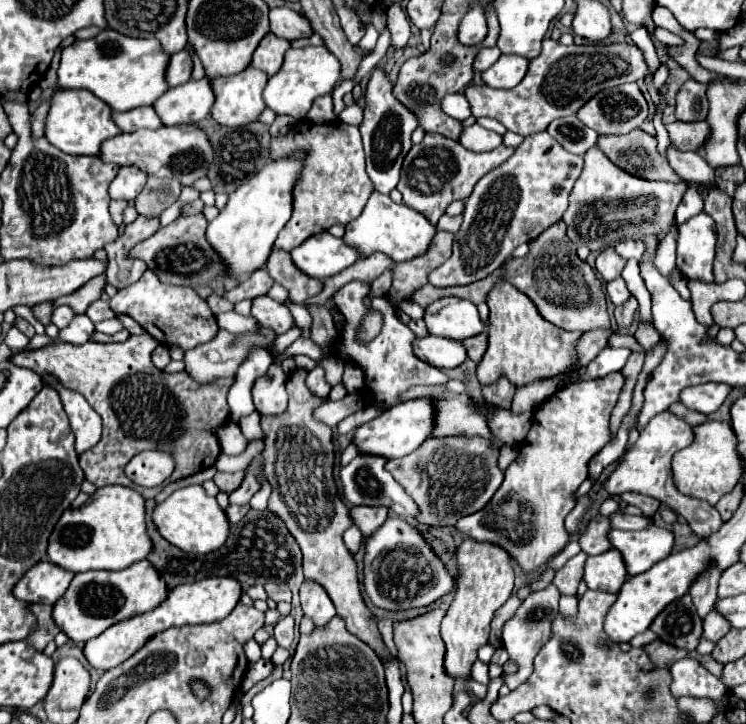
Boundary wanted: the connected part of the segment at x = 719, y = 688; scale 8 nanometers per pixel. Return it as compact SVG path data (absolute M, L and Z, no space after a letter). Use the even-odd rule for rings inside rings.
M689 657L677 661L671 667L671 675L673 675L671 693L675 697L693 695L721 701L721 697L727 693L727 687L715 675L711 675L699 661Z

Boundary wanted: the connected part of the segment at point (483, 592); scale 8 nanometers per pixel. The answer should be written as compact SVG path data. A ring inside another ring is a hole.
M463 541L457 549L457 561L459 561L459 577L457 577L457 593L455 601L447 609L443 621L441 621L441 637L447 645L445 653L445 673L453 679L465 679L467 691L475 695L477 699L483 699L487 693L487 687L471 679L471 665L477 661L477 649L483 647L489 639L489 623L493 619L493 613L509 599L513 591L513 561L507 551L503 551L497 545L491 543L479 543L479 541Z

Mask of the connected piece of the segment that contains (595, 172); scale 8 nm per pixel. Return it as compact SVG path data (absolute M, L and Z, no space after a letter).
M595 147L585 155L585 167L569 197L569 209L563 215L567 225L567 237L575 245L587 245L591 251L601 251L623 237L643 237L661 235L669 231L669 223L675 217L675 209L681 203L687 183L667 183L667 181L647 181L625 173L613 165Z

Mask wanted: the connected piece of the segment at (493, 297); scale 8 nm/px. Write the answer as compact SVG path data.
M499 281L497 285L493 285L493 289L487 295L487 305L489 347L477 367L477 379L483 385L489 385L497 381L497 377L505 375L513 385L521 387L535 379L555 377L563 373L577 359L575 343L579 341L581 333L569 333L545 321L537 313L533 301L529 301L525 293L519 293L519 289L515 289L507 281Z

